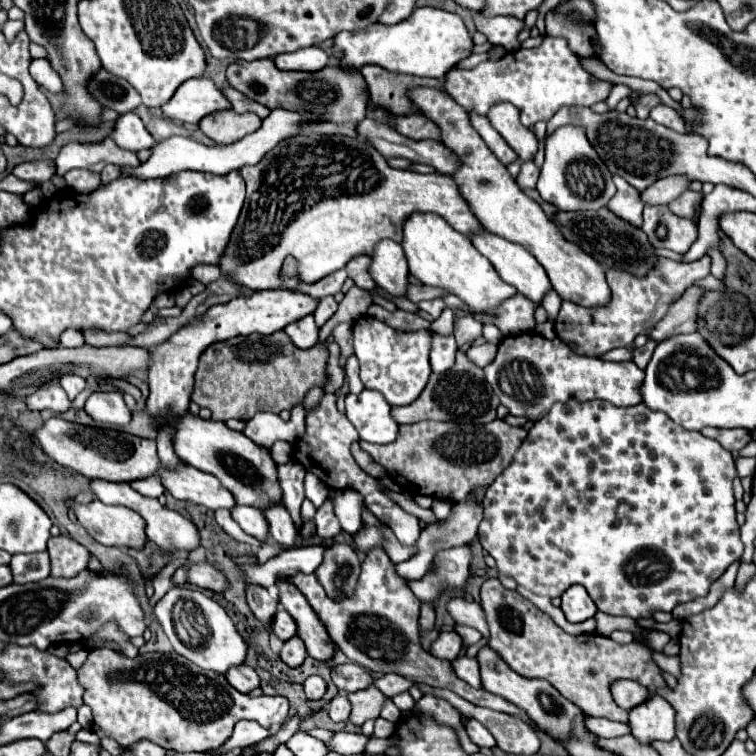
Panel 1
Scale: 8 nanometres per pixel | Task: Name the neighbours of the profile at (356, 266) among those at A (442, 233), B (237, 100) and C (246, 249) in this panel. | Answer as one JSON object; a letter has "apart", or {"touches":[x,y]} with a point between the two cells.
{"A":"apart","B":"apart","C":{"touches":[355,256]}}

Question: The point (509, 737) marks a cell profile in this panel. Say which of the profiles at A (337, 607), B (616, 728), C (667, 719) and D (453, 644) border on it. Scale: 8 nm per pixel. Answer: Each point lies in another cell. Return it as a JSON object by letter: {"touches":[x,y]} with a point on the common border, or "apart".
{"A":{"touches":[478,705]},"B":"apart","C":"apart","D":"apart"}

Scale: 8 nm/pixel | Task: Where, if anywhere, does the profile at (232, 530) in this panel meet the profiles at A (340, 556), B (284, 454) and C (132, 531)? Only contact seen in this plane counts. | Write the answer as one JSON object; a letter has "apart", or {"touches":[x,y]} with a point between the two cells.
{"A":"apart","B":"apart","C":"apart"}

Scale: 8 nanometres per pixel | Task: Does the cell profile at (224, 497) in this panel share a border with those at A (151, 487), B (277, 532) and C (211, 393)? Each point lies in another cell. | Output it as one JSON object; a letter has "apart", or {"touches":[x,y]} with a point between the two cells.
{"A":{"touches":[161,482]},"B":"apart","C":"apart"}

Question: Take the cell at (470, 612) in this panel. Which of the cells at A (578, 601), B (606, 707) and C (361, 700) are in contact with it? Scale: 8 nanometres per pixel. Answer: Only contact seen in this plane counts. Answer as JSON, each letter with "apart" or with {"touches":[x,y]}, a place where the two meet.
{"A":"apart","B":{"touches":[485,619]},"C":"apart"}

